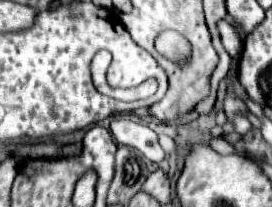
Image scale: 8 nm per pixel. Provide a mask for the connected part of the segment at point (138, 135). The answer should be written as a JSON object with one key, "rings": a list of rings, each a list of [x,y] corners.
{"rings":[[[124,118],[124,122],[114,120],[112,134],[120,144],[140,150],[150,162],[162,162],[166,158],[166,152],[162,150],[158,136],[148,126],[136,124],[130,118]]]}

